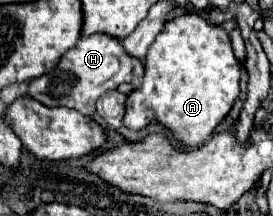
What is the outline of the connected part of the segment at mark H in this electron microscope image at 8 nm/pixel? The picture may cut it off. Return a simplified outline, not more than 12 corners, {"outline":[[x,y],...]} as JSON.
{"outline":[[81,37],[29,83],[45,107],[93,117],[101,95],[143,77],[119,39]]}

